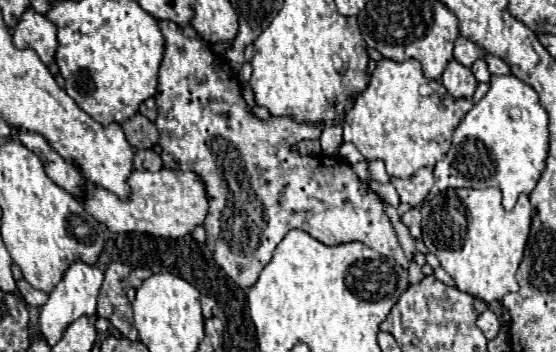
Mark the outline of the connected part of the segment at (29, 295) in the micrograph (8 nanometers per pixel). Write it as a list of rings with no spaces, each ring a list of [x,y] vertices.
[[[18,280],[18,290],[20,290],[22,298],[24,298],[30,306],[40,308],[40,306],[42,306],[42,304],[46,304],[46,300],[48,300],[48,292],[42,292],[42,290],[32,288],[26,280]]]

